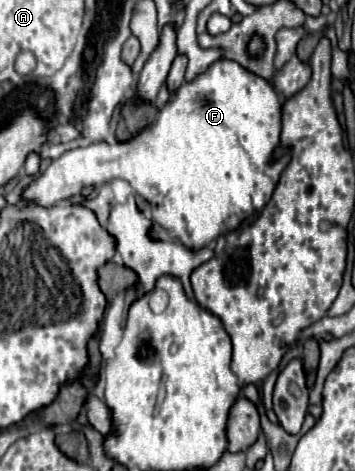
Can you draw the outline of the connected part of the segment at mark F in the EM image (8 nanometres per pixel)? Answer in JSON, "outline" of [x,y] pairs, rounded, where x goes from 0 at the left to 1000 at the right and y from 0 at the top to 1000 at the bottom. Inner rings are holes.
{"outline":[[[620,123],[541,174],[518,174],[490,191],[423,268],[355,301],[265,301],[180,323],[68,403],[68,420],[113,437],[152,437],[220,412],[237,395],[287,395],[338,378],[423,433],[434,476],[524,527],[563,531],[620,497],[670,488],[699,459],[732,450],[766,420],[789,365],[817,344],[817,318],[794,335],[772,335],[772,318],[789,310],[789,268],[794,217],[766,174],[682,144],[659,127]]]}

